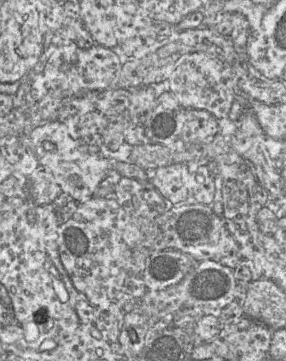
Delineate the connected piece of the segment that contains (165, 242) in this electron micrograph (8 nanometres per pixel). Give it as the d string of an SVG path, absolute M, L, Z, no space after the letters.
M122 177L115 186L113 196L93 197L78 204L76 212L58 227L60 260L74 287L84 294L95 307L118 302L126 278L131 275L133 249L177 250L195 261L214 260L234 269L242 260L240 248L229 233L224 219L214 213L210 205L183 203L170 206L150 181Z

